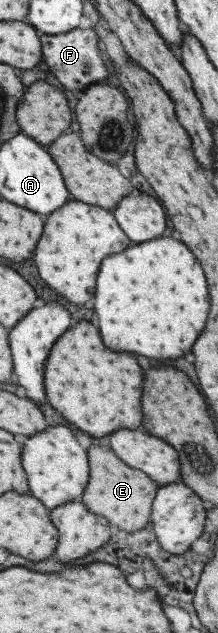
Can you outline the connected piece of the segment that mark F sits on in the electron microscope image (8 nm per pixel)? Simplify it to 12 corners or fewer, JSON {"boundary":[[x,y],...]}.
{"boundary":[[93,29],[39,34],[42,60],[67,91],[107,83]]}

